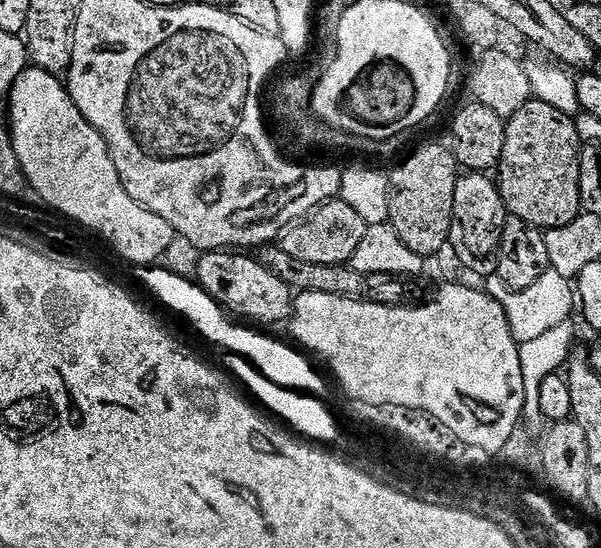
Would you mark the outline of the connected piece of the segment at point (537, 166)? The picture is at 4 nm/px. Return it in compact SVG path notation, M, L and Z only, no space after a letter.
M530 99L516 114L506 121L504 154L496 169L496 183L506 203L510 216L528 222L533 228L555 228L568 226L582 212L580 202L580 158L584 142L574 125L575 117L561 113L553 106L538 99Z

